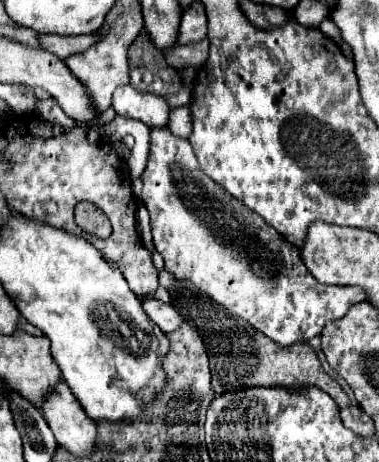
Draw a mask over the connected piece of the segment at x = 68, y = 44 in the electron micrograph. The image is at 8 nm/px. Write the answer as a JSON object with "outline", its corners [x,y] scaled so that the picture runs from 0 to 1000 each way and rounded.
{"outline":[[[253,69],[216,74],[216,78],[100,78],[100,91],[116,108],[148,117],[153,126],[179,126],[185,117],[222,113],[253,87]]]}

